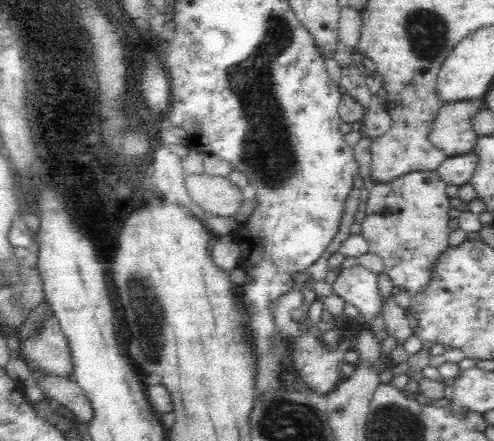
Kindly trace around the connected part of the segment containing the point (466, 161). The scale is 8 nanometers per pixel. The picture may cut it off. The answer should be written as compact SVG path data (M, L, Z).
M473 151L463 155L446 157L438 166L436 166L436 174L446 183L460 186L471 180L478 157Z

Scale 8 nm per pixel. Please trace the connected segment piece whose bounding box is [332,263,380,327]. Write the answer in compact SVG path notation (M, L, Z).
M357 263L350 268L343 269L333 282L332 288L334 294L341 296L345 302L349 302L360 309L361 317L357 320L369 327L368 322L371 320L371 316L376 316L378 310L380 310L378 297L376 296L376 285L377 275Z

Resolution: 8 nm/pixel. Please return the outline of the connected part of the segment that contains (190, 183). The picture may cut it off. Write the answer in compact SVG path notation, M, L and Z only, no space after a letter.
M205 173L184 177L185 192L207 215L233 216L241 206L243 194L227 177Z

